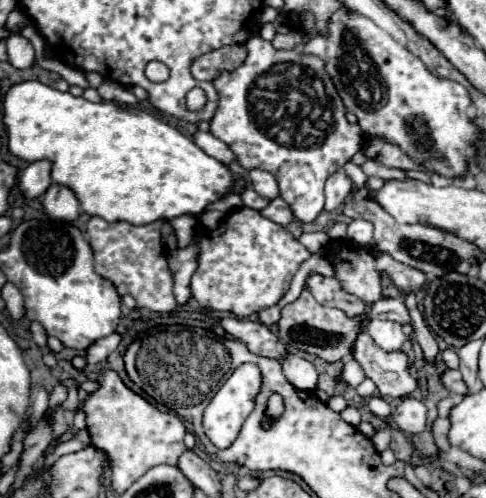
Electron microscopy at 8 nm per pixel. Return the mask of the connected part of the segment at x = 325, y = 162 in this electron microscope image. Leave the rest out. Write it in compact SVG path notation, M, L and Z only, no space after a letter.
M251 36L247 40L249 56L235 72L223 72L213 84L219 92L219 108L211 120L211 134L223 140L235 154L237 162L251 170L263 168L271 172L281 188L281 198L289 204L295 218L301 222L313 222L323 210L325 180L343 168L363 146L363 132L359 126L351 126L345 118L345 106L327 76L323 62L315 56L297 54L295 50L275 50L271 42Z

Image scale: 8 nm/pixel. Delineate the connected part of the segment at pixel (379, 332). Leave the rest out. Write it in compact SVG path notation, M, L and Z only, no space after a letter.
M371 320L369 326L365 328L365 332L387 352L395 352L401 350L401 346L405 342L401 342L403 332L401 326L397 322L389 322L389 320Z

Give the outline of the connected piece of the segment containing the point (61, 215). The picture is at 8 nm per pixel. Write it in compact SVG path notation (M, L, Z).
M51 184L47 188L45 198L43 198L43 208L55 220L71 222L79 216L79 202L75 194L69 188L57 186L57 184Z

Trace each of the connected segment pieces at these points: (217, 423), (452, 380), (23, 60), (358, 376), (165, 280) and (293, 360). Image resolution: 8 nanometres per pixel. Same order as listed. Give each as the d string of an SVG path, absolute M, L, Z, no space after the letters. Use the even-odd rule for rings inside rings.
M241 364L231 378L219 388L219 392L213 396L213 400L209 402L205 416L203 416L203 428L209 436L209 440L217 446L217 448L229 448L231 442L235 440L235 436L239 434L239 428L243 426L243 420L253 412L255 408L255 396L261 390L261 372L255 364Z
M447 368L443 374L441 374L441 382L443 386L449 390L449 392L459 392L459 394L467 394L467 386L459 374L459 370L451 370Z
M11 34L7 38L7 54L9 54L9 62L19 70L31 68L35 64L35 50L31 42L21 34Z
M349 356L347 360L343 360L341 378L343 378L347 384L351 384L351 386L359 386L359 384L365 380L365 374L363 374L363 370L359 368L359 364Z
M97 216L87 222L85 235L95 256L95 272L111 280L121 296L131 294L140 310L171 312L177 306L173 296L173 276L161 246L163 222L165 220L133 226L129 222L105 222Z
M289 354L287 360L281 360L281 366L283 366L287 380L291 380L291 384L295 384L295 388L313 390L317 386L317 370L311 362Z

